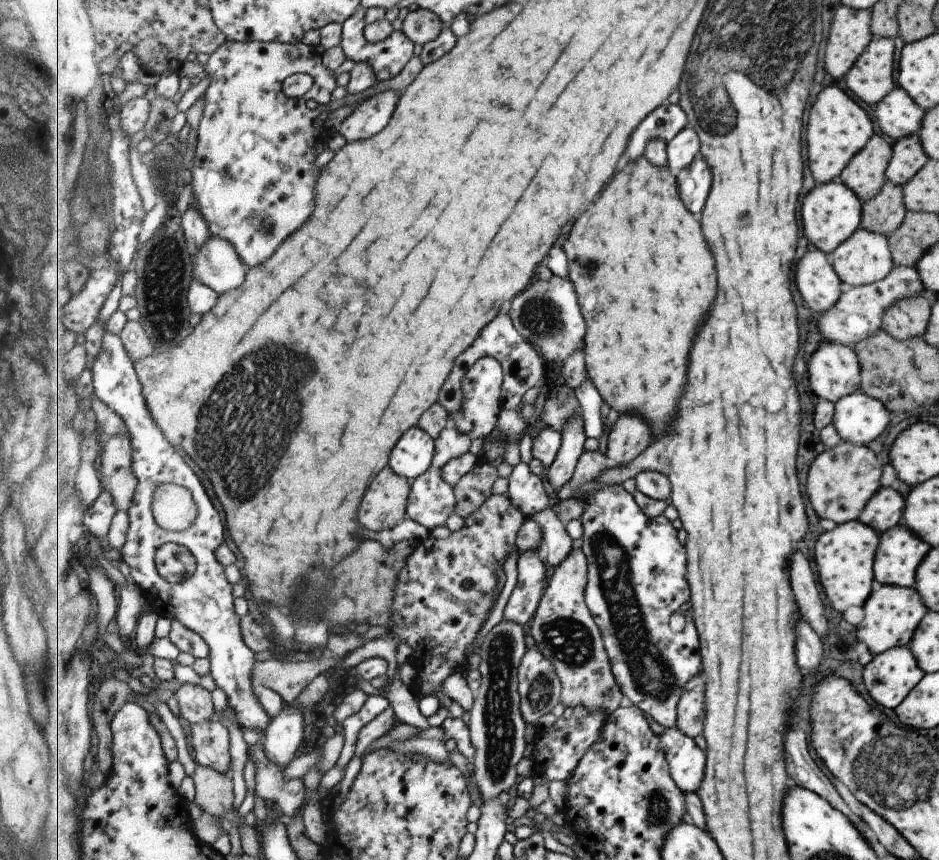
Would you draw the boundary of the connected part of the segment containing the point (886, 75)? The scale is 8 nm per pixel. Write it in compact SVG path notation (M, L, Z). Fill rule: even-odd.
M872 38L863 54L851 66L845 77L845 86L865 104L878 104L894 87L893 84L893 39Z

